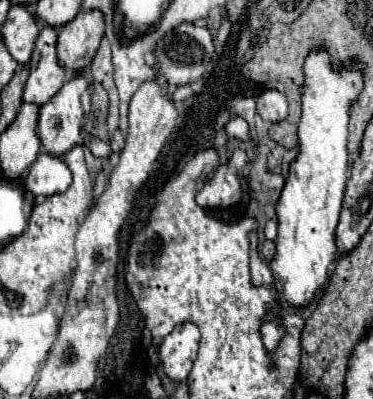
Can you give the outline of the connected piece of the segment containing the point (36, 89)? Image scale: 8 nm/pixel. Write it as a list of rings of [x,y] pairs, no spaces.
[[[46,24],[38,34],[34,54],[30,58],[30,76],[22,96],[24,102],[46,104],[66,82],[68,72],[58,62],[56,42],[58,42],[58,28]]]

